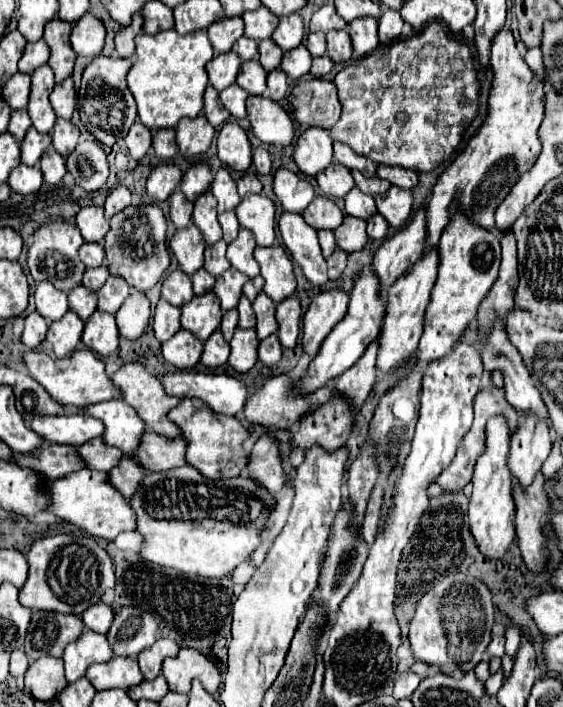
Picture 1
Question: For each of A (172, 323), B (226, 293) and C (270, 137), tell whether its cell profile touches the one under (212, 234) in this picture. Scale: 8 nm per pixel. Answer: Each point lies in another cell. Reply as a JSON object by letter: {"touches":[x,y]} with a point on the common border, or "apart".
{"A":"apart","B":"apart","C":"apart"}

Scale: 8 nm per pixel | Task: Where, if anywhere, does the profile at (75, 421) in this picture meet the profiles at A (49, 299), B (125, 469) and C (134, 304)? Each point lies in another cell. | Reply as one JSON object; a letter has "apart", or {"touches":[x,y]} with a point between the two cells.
{"A":"apart","B":"apart","C":"apart"}

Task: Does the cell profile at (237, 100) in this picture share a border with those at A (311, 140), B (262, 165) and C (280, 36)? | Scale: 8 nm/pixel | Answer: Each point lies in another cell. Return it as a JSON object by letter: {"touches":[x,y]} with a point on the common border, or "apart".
{"A":"apart","B":"apart","C":"apart"}

